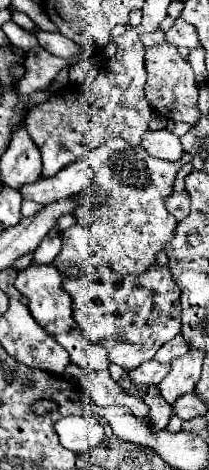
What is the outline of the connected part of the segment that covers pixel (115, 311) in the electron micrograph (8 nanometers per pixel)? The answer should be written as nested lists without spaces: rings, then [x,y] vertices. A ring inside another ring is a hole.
[[[155,263],[145,275],[117,275],[109,271],[109,267],[97,267],[97,271],[85,271],[85,275],[77,279],[61,273],[61,279],[63,291],[73,299],[75,321],[93,343],[107,349],[109,363],[125,371],[153,359],[157,349],[181,331],[179,287],[167,267]]]

